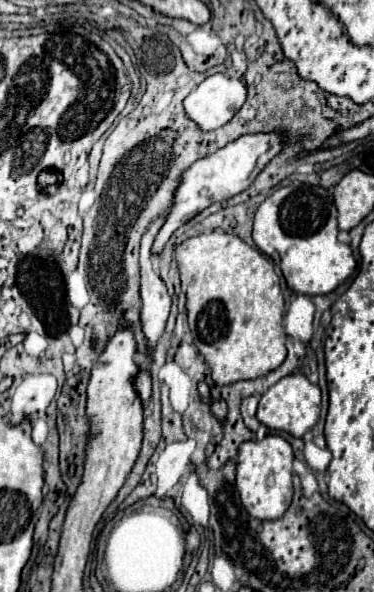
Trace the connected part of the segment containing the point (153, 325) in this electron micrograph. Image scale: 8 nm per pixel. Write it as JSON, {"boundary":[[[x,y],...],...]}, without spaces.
{"boundary":[[[157,216],[147,232],[141,238],[141,320],[143,320],[143,332],[149,340],[149,346],[155,346],[155,342],[161,338],[167,316],[169,316],[169,308],[171,308],[171,296],[167,294],[165,282],[161,280],[161,276],[153,270],[153,262],[151,262],[151,244],[155,240],[155,234],[159,232],[159,228],[163,226],[165,216]]]}

